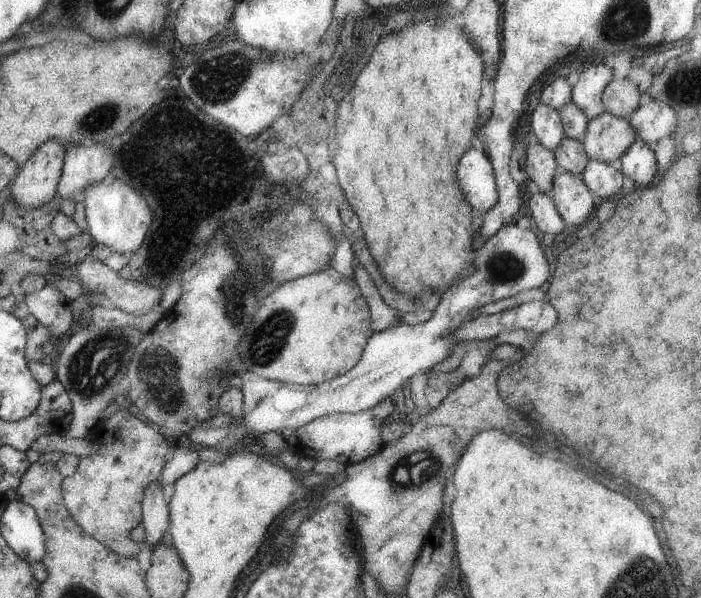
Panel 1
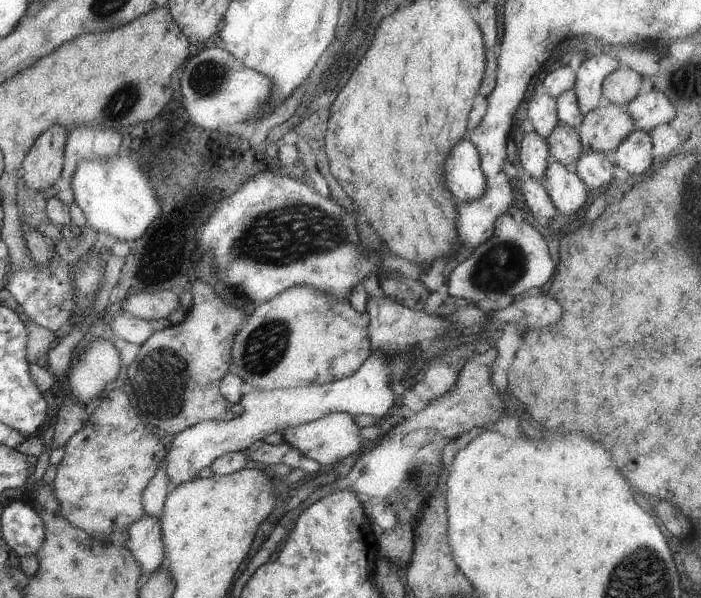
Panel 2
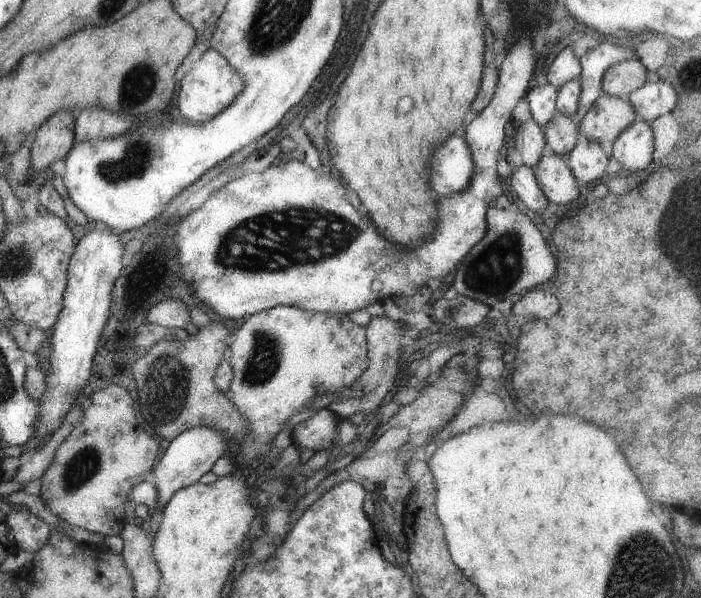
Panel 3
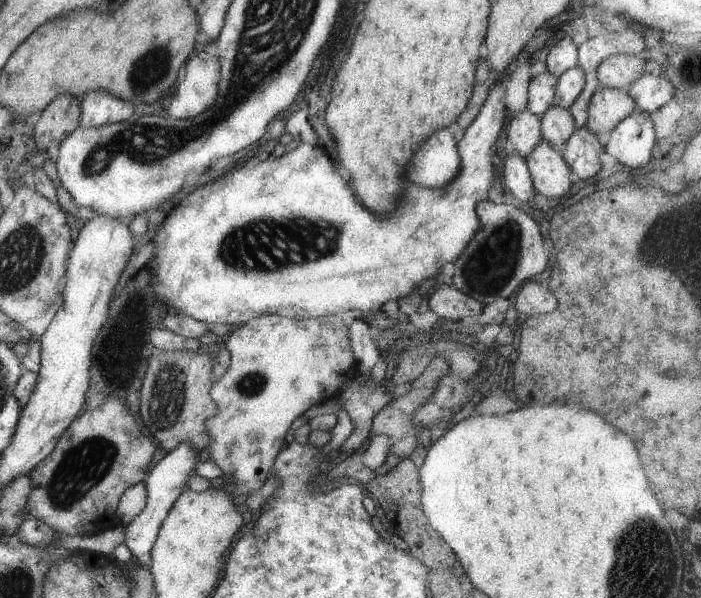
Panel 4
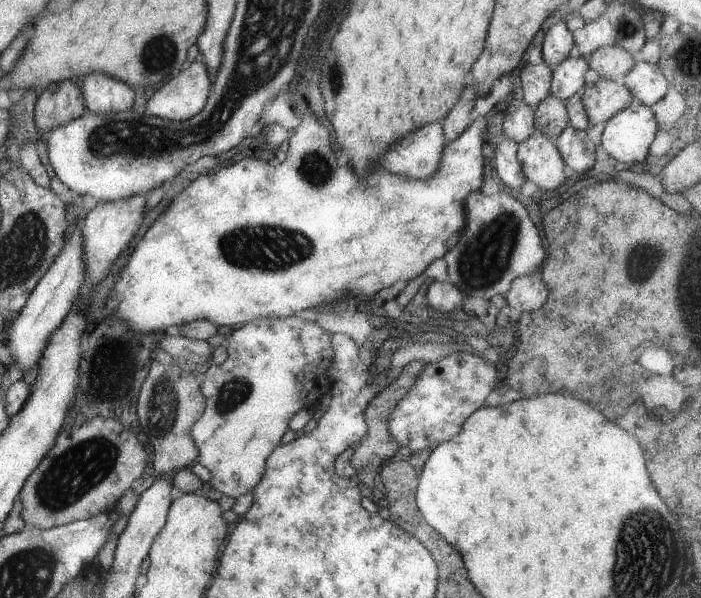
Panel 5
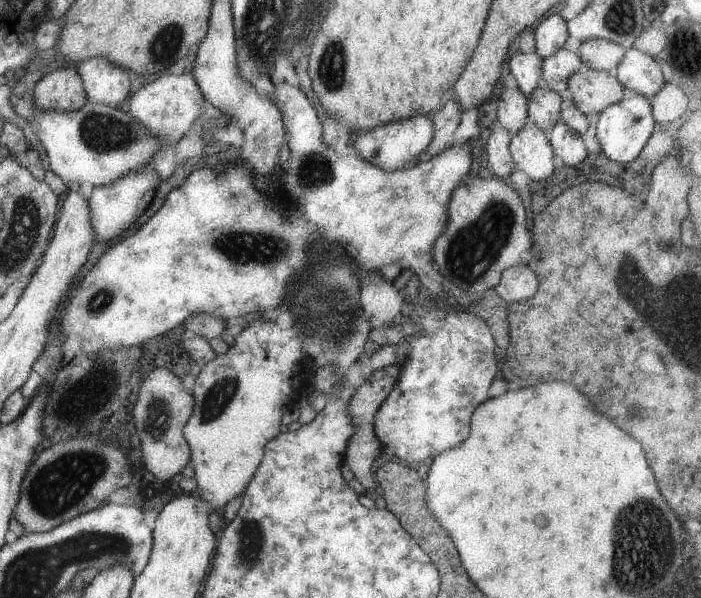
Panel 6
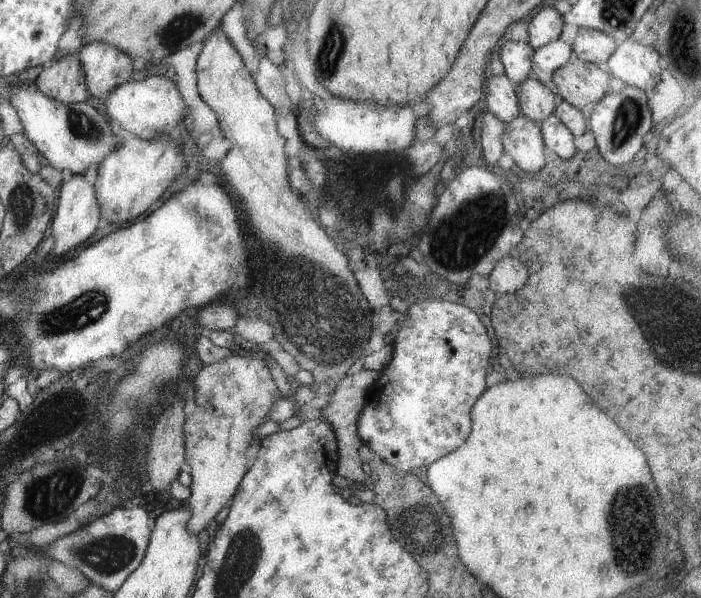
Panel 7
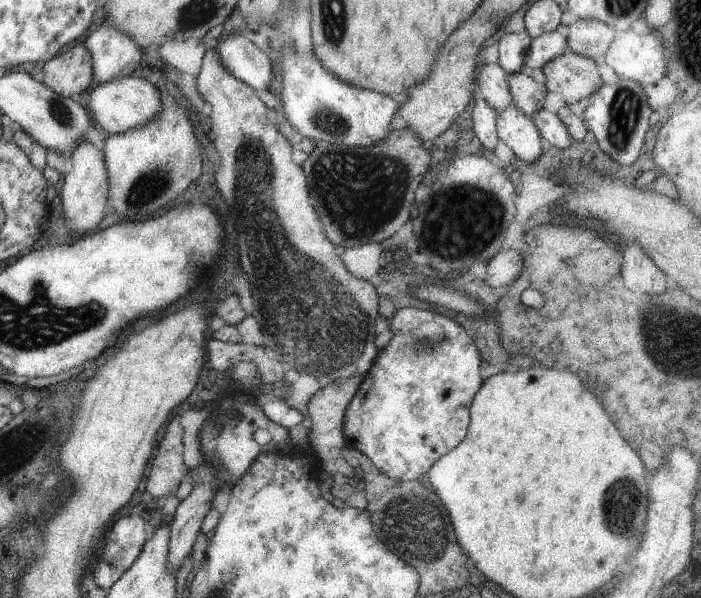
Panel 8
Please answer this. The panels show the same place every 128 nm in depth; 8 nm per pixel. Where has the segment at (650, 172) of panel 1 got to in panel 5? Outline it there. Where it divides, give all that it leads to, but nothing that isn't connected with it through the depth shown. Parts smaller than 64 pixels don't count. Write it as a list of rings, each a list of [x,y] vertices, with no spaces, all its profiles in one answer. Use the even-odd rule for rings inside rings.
[[[633,100],[605,122],[600,144],[610,158],[623,164],[643,162],[659,128],[649,109]]]

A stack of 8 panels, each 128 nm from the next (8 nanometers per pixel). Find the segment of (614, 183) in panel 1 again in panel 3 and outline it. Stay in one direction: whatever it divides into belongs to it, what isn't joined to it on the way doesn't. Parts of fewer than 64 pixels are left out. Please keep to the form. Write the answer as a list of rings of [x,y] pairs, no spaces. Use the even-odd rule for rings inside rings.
[[[578,132],[575,146],[565,158],[574,180],[581,185],[597,180],[601,174],[605,174],[608,158],[599,145],[595,140],[587,140]]]

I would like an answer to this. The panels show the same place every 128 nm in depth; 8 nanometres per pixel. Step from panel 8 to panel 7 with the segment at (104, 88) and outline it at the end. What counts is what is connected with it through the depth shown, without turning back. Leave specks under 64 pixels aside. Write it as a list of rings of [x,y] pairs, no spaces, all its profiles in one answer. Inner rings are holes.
[[[158,74],[138,81],[127,80],[115,86],[101,101],[109,120],[118,124],[128,135],[141,140],[155,140],[159,136],[175,133],[175,126],[184,120],[185,103],[175,84]]]

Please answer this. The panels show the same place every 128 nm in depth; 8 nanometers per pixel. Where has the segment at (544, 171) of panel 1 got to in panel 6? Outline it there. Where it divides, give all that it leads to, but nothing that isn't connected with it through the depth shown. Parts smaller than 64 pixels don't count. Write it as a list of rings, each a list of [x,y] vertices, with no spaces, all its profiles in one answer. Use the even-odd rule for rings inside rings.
[[[501,88],[497,99],[497,123],[513,134],[527,119],[527,97],[518,89]]]

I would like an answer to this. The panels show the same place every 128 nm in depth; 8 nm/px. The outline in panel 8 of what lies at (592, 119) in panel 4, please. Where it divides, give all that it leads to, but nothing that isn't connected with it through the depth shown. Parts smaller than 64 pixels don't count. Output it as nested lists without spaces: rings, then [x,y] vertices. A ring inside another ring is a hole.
[[[569,50],[546,62],[540,70],[545,77],[546,90],[560,94],[566,104],[573,104],[579,102],[581,98],[587,98],[601,86],[599,73],[595,70],[595,61]]]

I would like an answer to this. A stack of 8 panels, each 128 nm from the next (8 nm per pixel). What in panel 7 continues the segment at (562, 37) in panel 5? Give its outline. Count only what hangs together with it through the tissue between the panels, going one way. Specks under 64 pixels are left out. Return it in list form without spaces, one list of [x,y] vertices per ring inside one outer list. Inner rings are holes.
[[[546,6],[537,12],[527,24],[531,49],[539,48],[551,40],[558,40],[562,28],[561,13]]]

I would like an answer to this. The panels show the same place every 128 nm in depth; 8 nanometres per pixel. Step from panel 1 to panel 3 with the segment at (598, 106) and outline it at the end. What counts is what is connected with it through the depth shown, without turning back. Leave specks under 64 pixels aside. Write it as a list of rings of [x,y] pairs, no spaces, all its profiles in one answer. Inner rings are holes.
[[[599,42],[595,48],[586,50],[579,58],[581,72],[578,80],[581,84],[581,92],[578,97],[577,111],[573,114],[572,120],[579,126],[593,102],[602,93],[601,76],[611,64],[617,64],[621,60],[633,59],[635,46],[623,43],[618,46],[605,42]]]

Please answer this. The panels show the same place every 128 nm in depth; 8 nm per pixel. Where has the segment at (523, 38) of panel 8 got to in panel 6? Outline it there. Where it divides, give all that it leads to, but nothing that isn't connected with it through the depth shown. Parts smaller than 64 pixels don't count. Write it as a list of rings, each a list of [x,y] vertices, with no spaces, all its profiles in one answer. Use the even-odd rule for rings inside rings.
[[[520,52],[508,59],[509,72],[516,81],[519,92],[526,97],[540,84],[541,58],[533,52]]]

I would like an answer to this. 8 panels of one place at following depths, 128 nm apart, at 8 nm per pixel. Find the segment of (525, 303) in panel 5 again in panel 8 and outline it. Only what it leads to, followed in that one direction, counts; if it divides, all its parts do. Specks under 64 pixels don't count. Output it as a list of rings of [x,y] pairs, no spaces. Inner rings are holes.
[[[504,245],[486,262],[484,283],[491,288],[506,289],[505,284],[518,277],[522,264],[517,247]]]

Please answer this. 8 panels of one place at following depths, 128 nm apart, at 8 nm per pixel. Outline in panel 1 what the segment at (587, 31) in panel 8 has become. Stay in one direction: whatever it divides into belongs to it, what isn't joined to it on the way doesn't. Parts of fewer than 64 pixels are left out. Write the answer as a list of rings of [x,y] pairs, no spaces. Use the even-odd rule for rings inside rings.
[[[628,78],[611,79],[602,92],[604,110],[627,120],[639,106],[641,91]]]

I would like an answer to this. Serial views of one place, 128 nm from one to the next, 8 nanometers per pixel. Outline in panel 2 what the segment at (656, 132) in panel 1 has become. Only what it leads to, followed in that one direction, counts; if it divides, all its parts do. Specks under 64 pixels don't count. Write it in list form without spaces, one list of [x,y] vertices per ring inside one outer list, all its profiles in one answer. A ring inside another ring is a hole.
[[[655,88],[648,94],[637,95],[625,105],[626,113],[632,118],[635,131],[649,133],[656,126],[668,125],[676,110],[663,91]]]

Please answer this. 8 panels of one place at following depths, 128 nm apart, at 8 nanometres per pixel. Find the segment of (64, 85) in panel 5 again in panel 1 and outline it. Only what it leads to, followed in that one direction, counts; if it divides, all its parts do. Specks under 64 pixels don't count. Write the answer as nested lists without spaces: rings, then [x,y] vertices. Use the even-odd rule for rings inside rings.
[[[52,139],[45,141],[21,165],[15,178],[9,184],[11,202],[18,203],[21,209],[36,209],[48,203],[56,194],[56,188],[61,178],[61,169],[64,161],[65,146]]]

